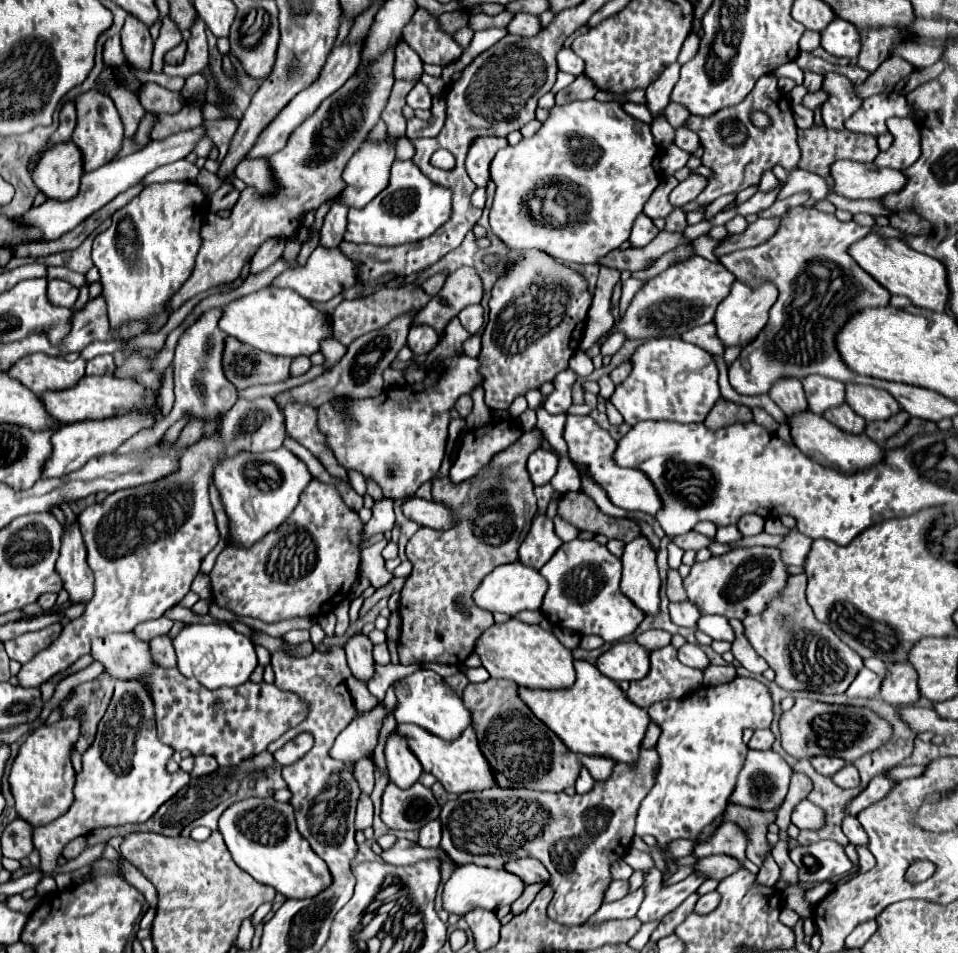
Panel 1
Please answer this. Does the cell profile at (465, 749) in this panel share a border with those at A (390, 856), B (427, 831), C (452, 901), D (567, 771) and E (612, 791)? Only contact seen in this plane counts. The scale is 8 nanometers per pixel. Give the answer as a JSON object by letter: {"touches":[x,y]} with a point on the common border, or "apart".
{"A":"apart","B":"apart","C":"apart","D":{"touches":[483,755]},"E":{"touches":[474,791]}}

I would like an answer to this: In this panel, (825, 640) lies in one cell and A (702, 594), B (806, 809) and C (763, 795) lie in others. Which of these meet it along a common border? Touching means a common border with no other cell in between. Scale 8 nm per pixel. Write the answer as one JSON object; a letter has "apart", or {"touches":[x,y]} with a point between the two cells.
{"A":{"touches":[769,601]},"B":"apart","C":"apart"}

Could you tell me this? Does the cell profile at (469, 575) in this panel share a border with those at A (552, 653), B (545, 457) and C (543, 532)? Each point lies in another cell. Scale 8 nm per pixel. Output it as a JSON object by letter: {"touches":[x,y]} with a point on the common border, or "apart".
{"A":{"touches":[480,635]},"B":{"touches":[527,469]},"C":{"touches":[524,536]}}

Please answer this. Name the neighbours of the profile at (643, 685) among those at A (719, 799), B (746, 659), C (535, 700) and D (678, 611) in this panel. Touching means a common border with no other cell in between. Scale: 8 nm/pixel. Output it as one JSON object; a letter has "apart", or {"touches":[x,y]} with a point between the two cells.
{"A":{"touches":[675,698]},"B":"apart","C":{"touches":[634,703]},"D":"apart"}

